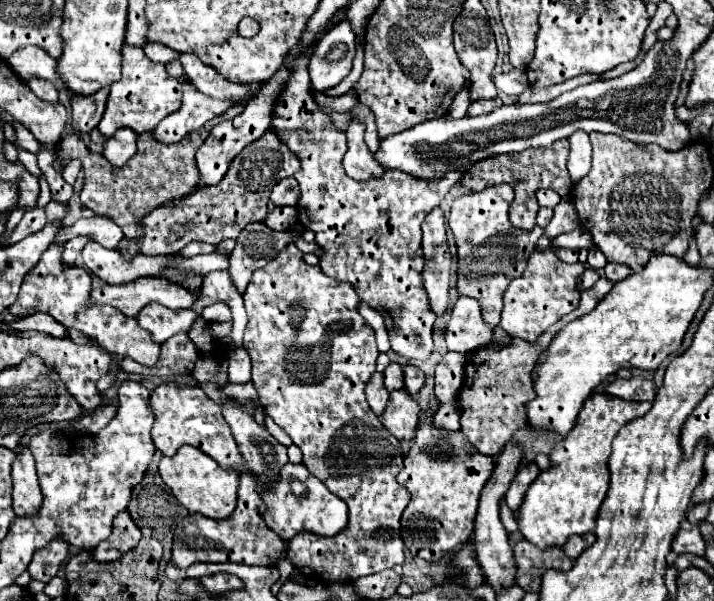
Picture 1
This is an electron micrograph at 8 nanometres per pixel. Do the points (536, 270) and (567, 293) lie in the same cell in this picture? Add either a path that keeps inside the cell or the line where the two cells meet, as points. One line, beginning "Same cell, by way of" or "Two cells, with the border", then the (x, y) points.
Same cell, by way of (553, 277)

